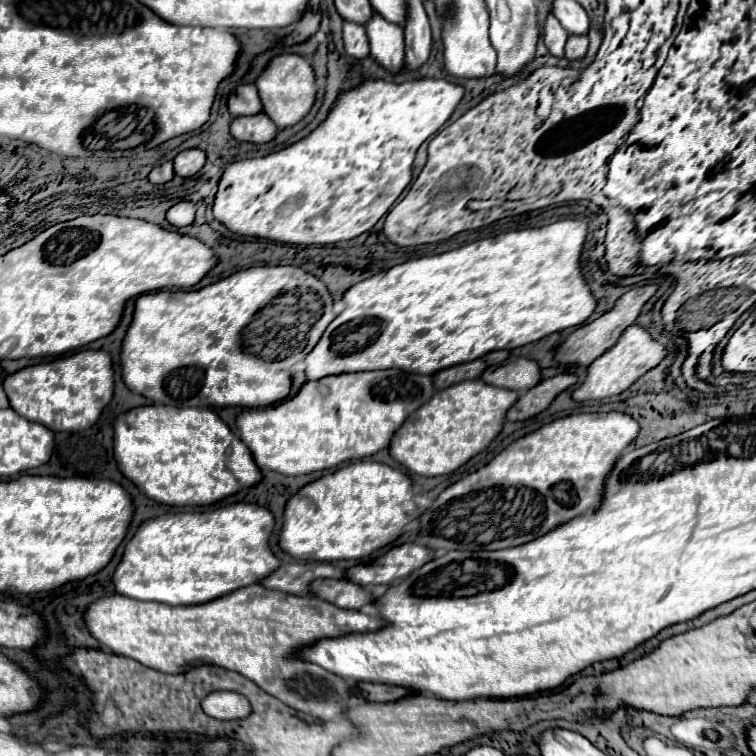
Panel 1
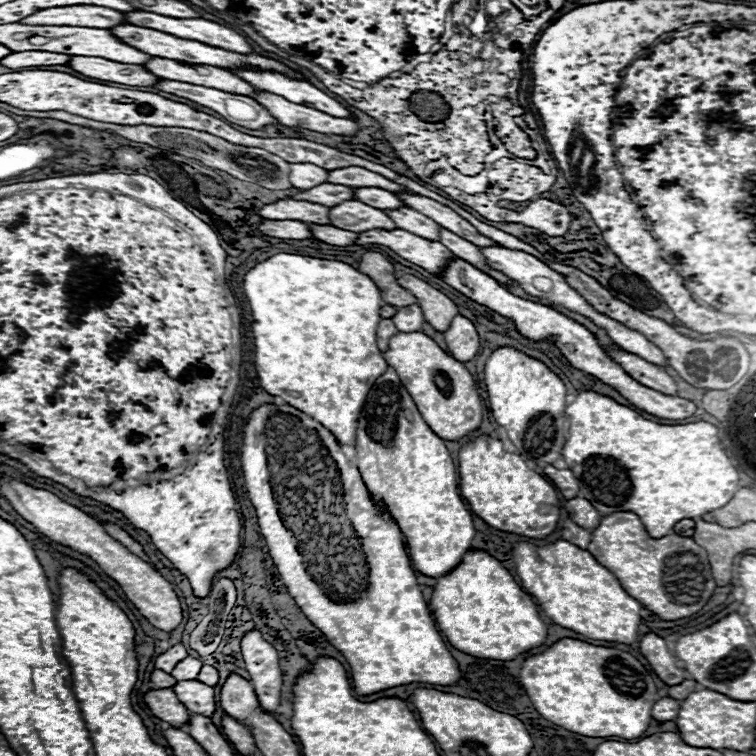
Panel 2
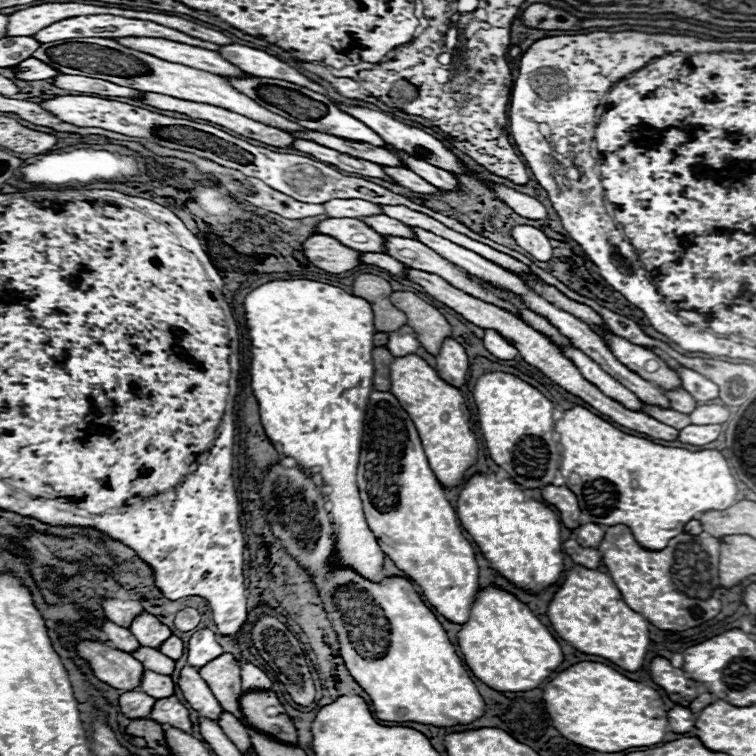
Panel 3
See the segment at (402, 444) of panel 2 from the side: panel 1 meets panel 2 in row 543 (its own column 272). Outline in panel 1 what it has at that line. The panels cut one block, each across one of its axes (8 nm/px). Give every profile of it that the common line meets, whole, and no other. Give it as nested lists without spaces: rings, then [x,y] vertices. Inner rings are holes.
[[[472,360],[440,370],[434,376],[404,370],[378,370],[308,380],[294,398],[286,398],[262,410],[240,412],[236,416],[236,426],[240,440],[248,446],[260,470],[286,476],[310,474],[334,468],[346,460],[372,456],[386,448],[394,430],[400,428],[410,412],[428,402],[436,390],[478,378],[482,370],[486,370],[486,362]]]

